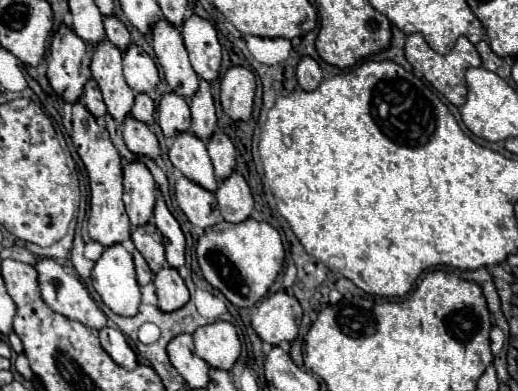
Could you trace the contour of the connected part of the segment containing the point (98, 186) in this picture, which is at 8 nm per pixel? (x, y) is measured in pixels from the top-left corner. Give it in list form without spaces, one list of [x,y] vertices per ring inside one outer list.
[[[75,103],[73,105],[73,145],[77,147],[77,153],[87,169],[89,175],[89,187],[91,187],[91,205],[89,205],[89,221],[87,231],[89,237],[103,247],[111,247],[115,243],[125,243],[131,237],[131,223],[123,205],[123,167],[121,157],[115,149],[115,145],[109,139],[107,129],[99,127],[95,117],[87,111],[85,105]]]

